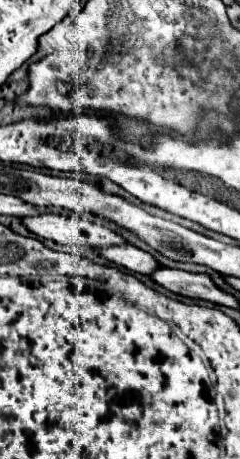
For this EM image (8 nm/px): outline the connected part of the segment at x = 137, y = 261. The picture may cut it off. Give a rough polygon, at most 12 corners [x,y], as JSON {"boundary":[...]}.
{"boundary":[[136,246],[100,248],[100,256],[132,272],[154,274],[160,262]]}

